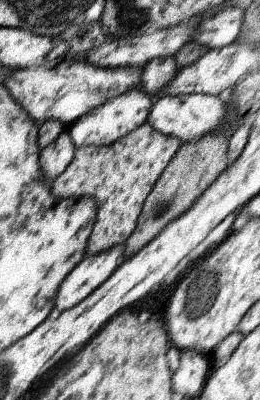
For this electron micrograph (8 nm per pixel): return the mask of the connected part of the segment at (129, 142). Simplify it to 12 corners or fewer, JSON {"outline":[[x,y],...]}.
{"outline":[[147,120],[52,182],[92,197],[86,254],[125,243],[182,142]]}

